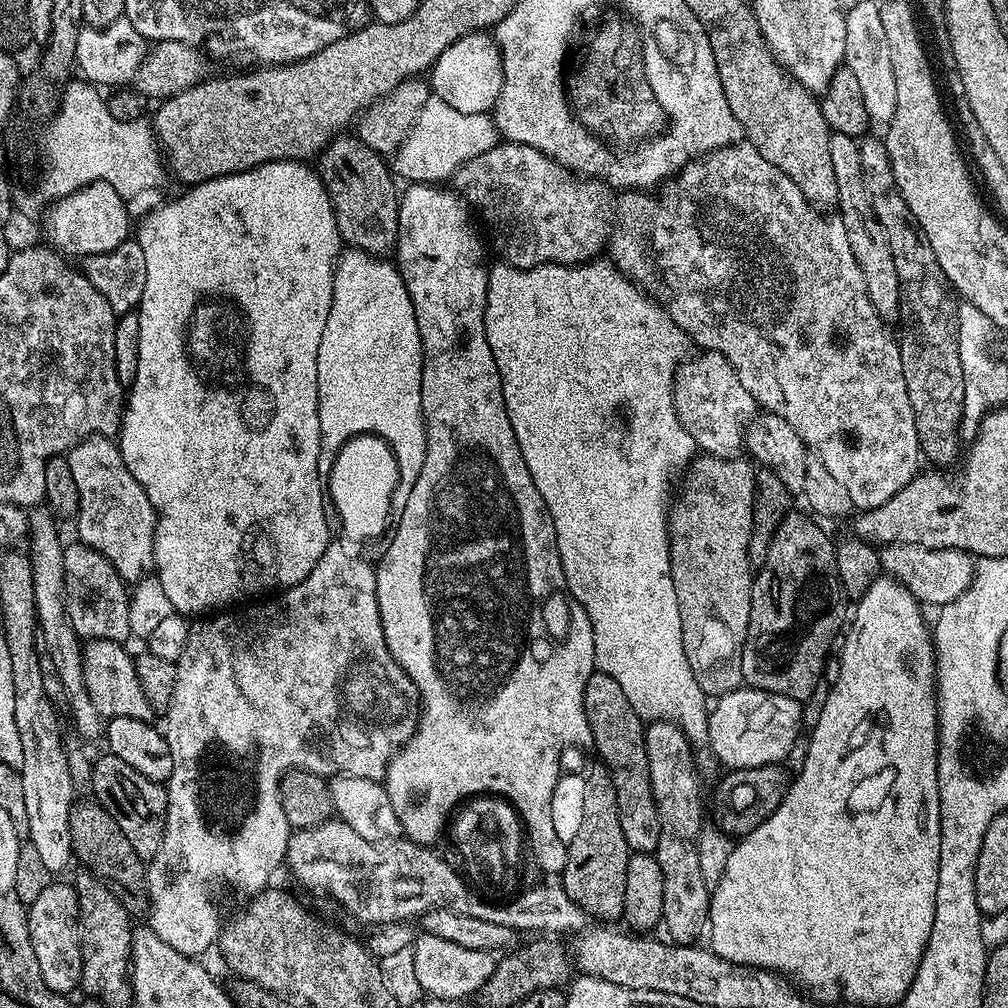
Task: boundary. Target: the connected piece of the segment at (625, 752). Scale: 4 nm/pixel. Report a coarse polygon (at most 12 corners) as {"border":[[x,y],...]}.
{"border":[[610,674],[584,713],[618,794],[629,853],[655,853],[660,819],[645,721]]}

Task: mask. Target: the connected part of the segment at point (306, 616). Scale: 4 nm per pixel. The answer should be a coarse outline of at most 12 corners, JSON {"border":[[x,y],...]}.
{"border":[[376,569],[189,627],[153,934],[285,863],[280,777],[383,781],[420,695]]}

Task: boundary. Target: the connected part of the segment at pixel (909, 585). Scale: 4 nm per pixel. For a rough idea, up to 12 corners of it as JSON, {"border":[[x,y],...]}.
{"border":[[886,544],[881,569],[921,605],[954,602],[973,557],[953,548]]}

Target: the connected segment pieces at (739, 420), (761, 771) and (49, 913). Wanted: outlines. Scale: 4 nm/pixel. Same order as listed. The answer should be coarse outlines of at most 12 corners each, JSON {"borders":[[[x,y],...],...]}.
{"borders":[[[721,352],[676,370],[678,418],[701,453],[739,457],[756,400]],[[783,763],[733,768],[712,796],[719,831],[750,834],[784,801]],[[53,882],[27,905],[50,990],[80,988],[80,897]]]}

